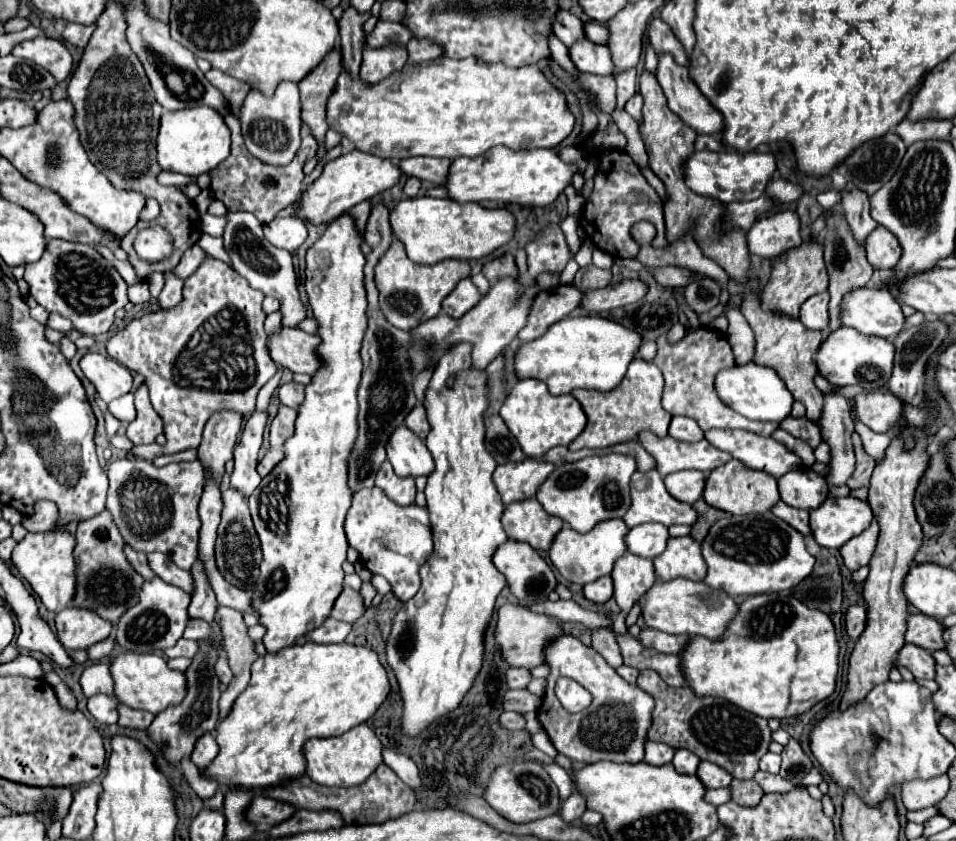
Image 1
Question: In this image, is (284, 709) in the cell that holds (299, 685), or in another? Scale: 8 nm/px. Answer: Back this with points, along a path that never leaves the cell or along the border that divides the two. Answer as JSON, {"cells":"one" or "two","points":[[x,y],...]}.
{"cells":"one","points":[[290,698]]}

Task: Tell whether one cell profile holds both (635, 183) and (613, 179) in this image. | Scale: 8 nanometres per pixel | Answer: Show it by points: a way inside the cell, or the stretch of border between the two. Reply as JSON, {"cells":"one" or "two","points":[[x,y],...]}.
{"cells":"one","points":[[624,184]]}

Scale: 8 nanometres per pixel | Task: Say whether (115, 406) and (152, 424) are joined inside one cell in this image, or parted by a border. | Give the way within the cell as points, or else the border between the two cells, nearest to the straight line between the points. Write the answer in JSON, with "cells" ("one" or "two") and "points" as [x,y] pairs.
{"cells":"two","points":[[125,427],[126,425],[129,425],[131,422],[133,422],[133,420],[135,420],[136,418],[136,408],[134,405],[133,390]]}

